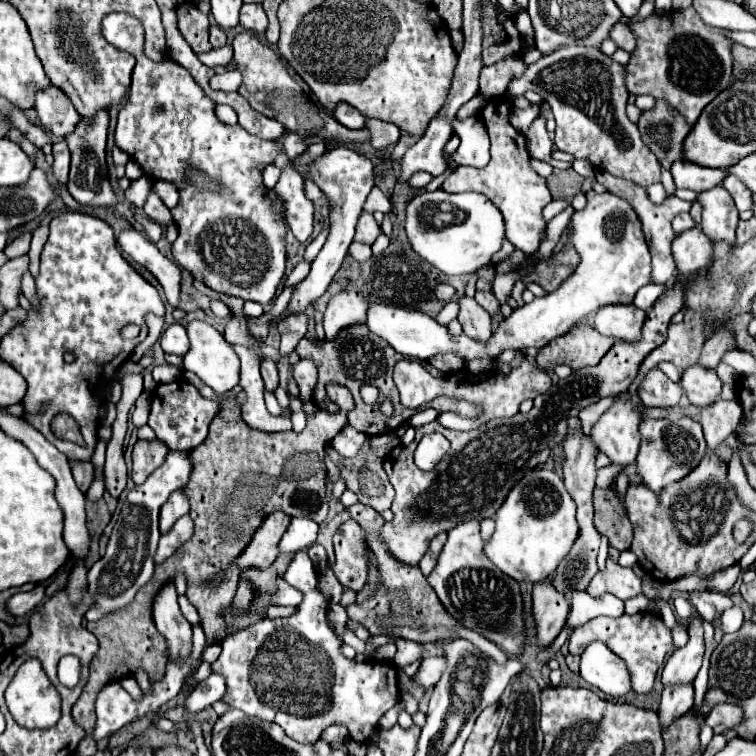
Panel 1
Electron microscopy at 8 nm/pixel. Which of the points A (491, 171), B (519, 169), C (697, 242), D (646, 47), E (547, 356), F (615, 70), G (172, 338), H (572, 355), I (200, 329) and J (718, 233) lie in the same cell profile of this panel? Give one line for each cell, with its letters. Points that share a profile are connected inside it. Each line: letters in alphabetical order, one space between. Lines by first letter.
A B
C
D
E H
F
G
I
J

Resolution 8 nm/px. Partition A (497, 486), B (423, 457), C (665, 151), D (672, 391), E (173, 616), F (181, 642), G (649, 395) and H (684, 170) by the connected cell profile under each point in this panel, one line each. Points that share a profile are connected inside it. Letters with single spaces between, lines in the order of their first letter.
A
B
C
D G
E F
H

